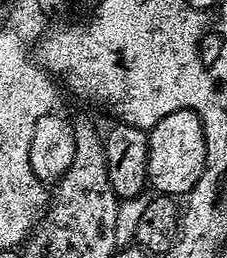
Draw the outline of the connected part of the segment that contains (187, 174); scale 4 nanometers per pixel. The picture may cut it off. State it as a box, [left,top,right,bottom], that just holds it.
[147,109,207,197]

